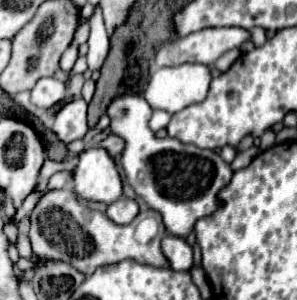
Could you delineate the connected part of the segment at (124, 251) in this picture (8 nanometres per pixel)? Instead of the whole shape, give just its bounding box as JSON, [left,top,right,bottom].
[30,189,168,275]

